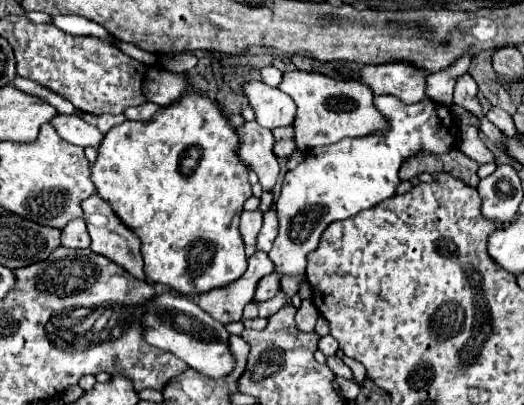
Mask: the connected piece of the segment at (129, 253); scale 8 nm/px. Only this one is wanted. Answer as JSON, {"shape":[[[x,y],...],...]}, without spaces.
{"shape":[[[92,195],[82,203],[84,209],[84,221],[88,225],[88,233],[92,239],[90,249],[94,253],[100,253],[104,257],[110,257],[112,261],[116,261],[120,267],[124,267],[128,273],[132,273],[136,279],[146,279],[144,275],[144,265],[142,265],[142,255],[140,255],[140,239],[134,235],[134,231],[130,227],[126,227],[120,217],[112,211],[110,203],[100,199],[100,195]]]}

